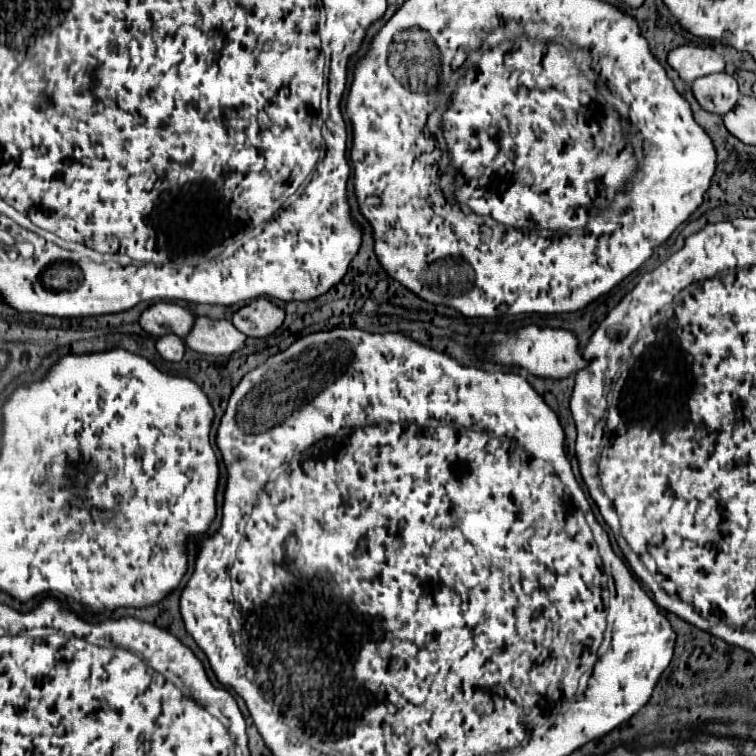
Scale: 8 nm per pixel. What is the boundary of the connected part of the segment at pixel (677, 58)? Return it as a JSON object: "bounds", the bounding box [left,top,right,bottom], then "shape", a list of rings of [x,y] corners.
{"bounds":[667,44,725,84],"shape":[[[693,44],[673,48],[667,56],[667,62],[687,84],[691,84],[695,78],[725,70],[725,58],[721,54],[717,54],[713,48]]]}

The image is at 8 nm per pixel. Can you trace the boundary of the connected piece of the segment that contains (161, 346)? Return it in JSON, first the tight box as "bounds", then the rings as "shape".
{"bounds":[157,334,185,362],"shape":[[[169,334],[169,336],[163,336],[157,340],[157,352],[167,362],[181,362],[185,356],[185,344],[181,338]]]}

